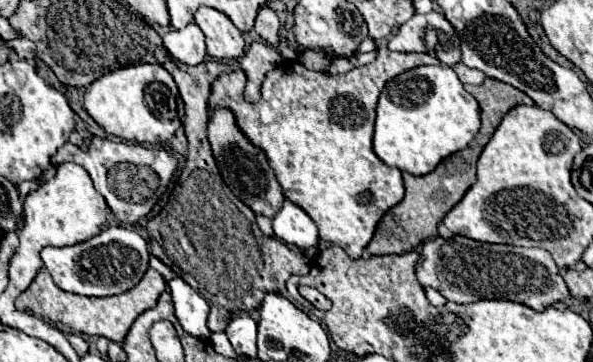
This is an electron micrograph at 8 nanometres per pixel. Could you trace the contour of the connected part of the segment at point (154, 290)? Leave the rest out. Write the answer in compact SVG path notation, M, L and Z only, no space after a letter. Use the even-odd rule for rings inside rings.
M41 268L35 276L35 280L31 282L31 286L17 298L17 306L21 310L29 310L33 314L39 314L41 318L45 318L47 322L61 322L77 332L89 334L89 336L105 336L113 342L123 342L131 324L137 320L137 316L141 316L145 310L153 308L161 296L161 292L167 288L163 276L149 268L145 272L145 276L141 278L141 282L137 286L133 286L131 290L117 294L117 296L105 296L105 298L89 298L89 296L79 296L79 294L71 294L71 292L63 292L53 278L49 276L49 272L45 268Z

